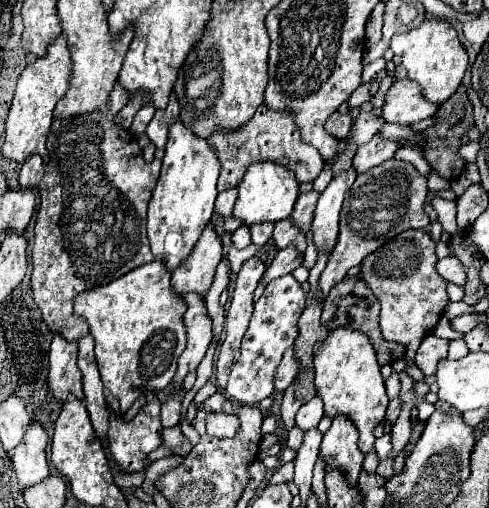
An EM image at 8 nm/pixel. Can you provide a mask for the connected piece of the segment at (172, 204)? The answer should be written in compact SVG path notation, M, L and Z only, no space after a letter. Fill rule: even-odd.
M175 120L169 126L169 140L165 146L161 176L153 190L147 214L147 236L151 242L151 252L159 258L165 258L169 272L173 272L175 266L179 266L179 262L189 256L205 224L213 216L219 168L221 164L217 152L207 146L205 138L195 136L193 130L187 128L181 120Z

